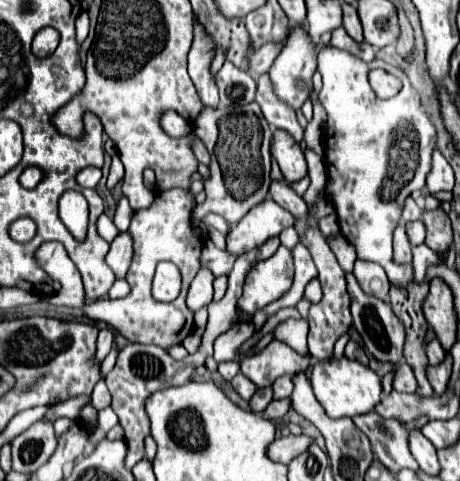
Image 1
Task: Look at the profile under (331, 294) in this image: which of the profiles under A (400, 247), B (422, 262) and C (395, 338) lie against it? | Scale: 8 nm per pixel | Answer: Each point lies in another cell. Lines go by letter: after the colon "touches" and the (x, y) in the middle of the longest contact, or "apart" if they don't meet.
A: apart
B: apart
C: touches (349, 299)

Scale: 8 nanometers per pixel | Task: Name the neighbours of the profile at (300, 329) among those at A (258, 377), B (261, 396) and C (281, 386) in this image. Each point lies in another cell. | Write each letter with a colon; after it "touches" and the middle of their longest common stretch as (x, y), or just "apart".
A: touches (291, 347)
B: apart
C: apart

